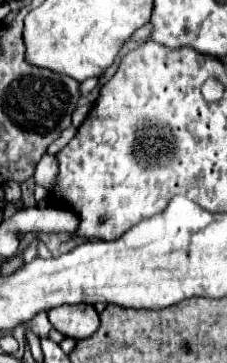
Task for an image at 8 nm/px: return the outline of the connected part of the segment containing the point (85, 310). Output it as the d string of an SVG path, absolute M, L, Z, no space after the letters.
M83 303L75 307L53 307L49 311L49 321L59 333L73 339L87 339L101 327L95 307Z

